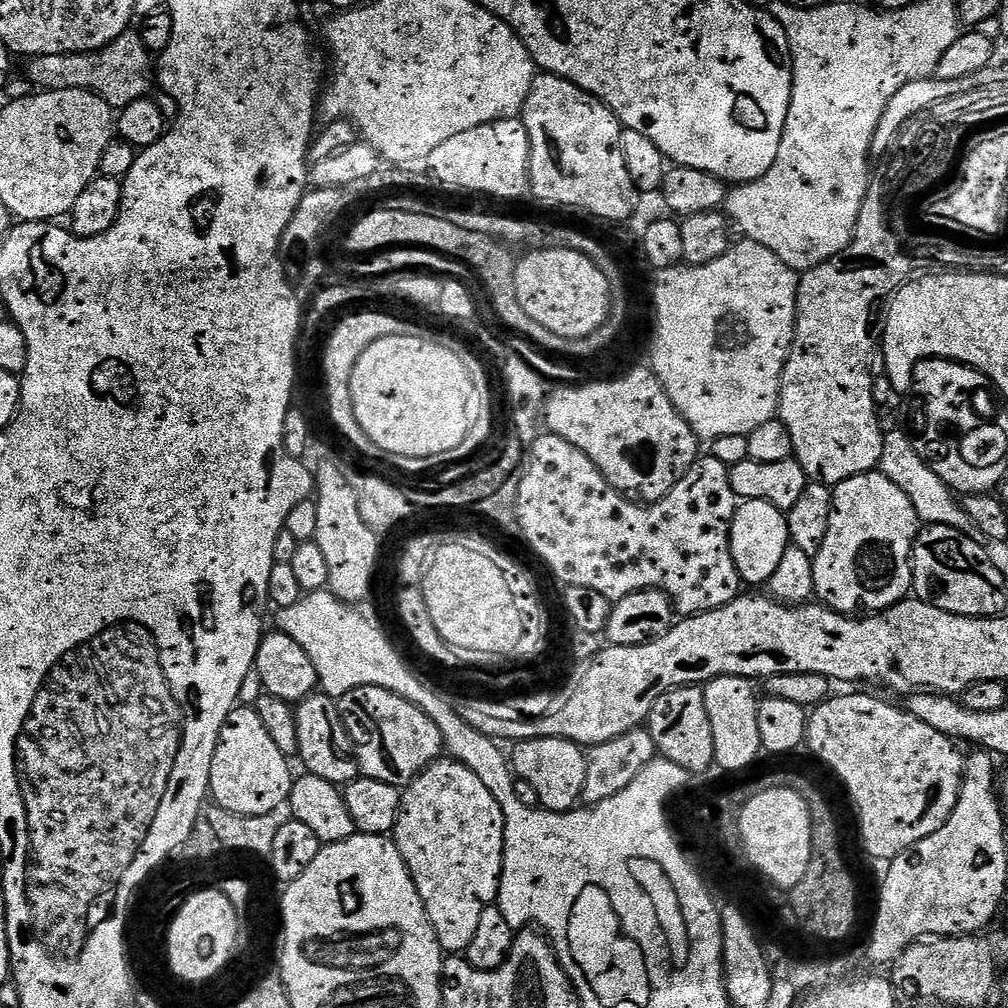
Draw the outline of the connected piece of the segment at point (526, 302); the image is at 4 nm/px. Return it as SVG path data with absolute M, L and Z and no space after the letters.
M541 248L516 260L516 293L537 329L567 340L584 340L603 326L614 303L608 279L582 252Z

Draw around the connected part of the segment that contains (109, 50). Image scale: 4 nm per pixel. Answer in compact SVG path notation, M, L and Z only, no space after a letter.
M135 30L123 32L118 39L110 42L106 47L98 49L96 52L75 52L74 54L46 54L45 56L34 56L27 61L28 72L26 78L37 89L53 92L54 90L66 90L67 88L77 88L93 92L95 96L100 96L114 110L119 110L130 106L130 102L138 102L149 95L148 92L154 88L154 60L148 57L148 48L144 45L144 40Z

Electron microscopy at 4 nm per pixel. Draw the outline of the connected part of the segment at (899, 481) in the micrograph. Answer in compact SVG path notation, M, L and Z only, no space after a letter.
M885 431L879 471L883 472L886 478L890 478L890 482L894 482L894 486L898 486L898 490L902 490L906 498L910 498L918 518L925 525L937 524L952 527L973 542L982 545L989 543L986 534L982 534L982 530L978 530L978 526L974 526L974 522L966 518L961 501L957 499L952 489L946 486L946 482L942 482L942 478L938 478L938 474L934 474L934 470L930 470L930 466L920 457L918 450L914 450L912 437L907 431Z

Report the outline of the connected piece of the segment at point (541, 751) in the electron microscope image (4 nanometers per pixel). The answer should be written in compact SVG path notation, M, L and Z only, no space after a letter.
M538 736L531 740L521 740L510 752L510 767L519 779L530 782L538 790L541 805L550 812L571 812L581 803L583 787L586 784L587 755L579 744Z

